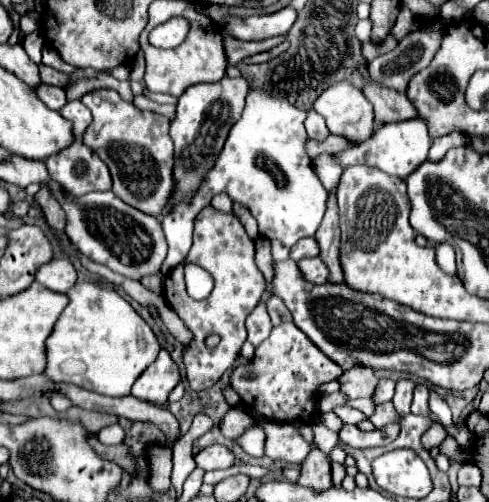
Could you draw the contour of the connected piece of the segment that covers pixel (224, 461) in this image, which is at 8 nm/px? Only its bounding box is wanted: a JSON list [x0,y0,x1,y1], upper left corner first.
[194,445,234,471]

